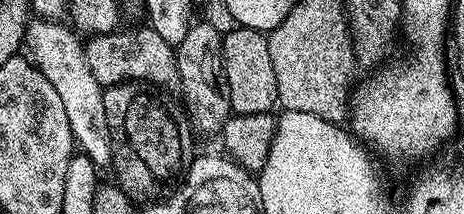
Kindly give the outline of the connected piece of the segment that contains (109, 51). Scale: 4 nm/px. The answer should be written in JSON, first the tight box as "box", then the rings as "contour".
{"box":[84,27,178,91],"contour":[[[145,27],[141,33],[141,49],[121,49],[121,41],[113,33],[94,33],[84,42],[85,58],[87,67],[91,67],[91,75],[102,87],[117,85],[120,81],[137,81],[133,83],[148,83],[157,86],[162,91],[169,91],[169,88],[178,84],[177,79],[177,50],[167,43],[167,39],[159,36],[154,29]]]}

